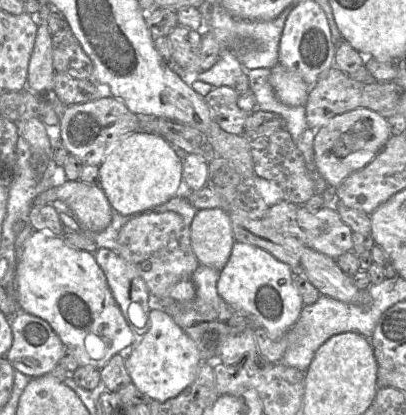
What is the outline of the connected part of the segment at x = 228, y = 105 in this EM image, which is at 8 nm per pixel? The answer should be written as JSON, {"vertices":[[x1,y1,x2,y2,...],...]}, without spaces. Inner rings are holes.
{"vertices":[[214,87,205,97,205,102,213,112,214,120,220,127,236,135,243,135,245,123,250,115,238,106,239,93,233,87]]}

